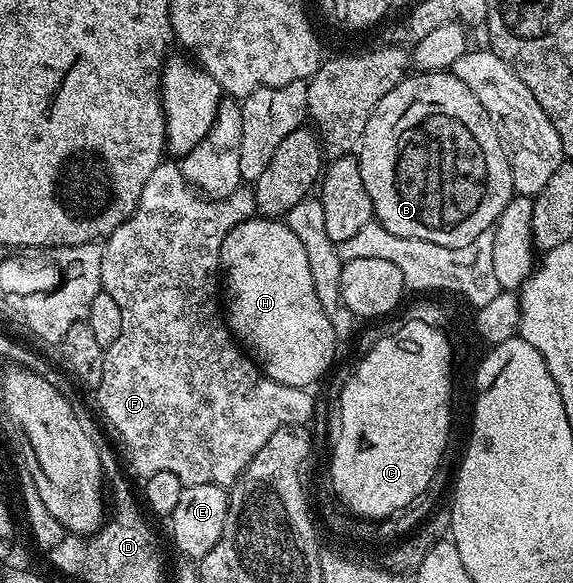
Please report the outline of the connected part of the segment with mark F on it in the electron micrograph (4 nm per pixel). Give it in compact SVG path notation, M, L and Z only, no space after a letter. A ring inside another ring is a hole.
M164 161L153 169L149 181L145 181L145 189L141 189L141 197L135 206L135 212L117 228L112 235L108 235L103 243L101 257L102 290L117 301L121 308L121 337L113 341L103 352L104 372L101 383L97 388L99 407L107 418L107 423L119 434L121 442L127 446L127 455L131 458L131 467L140 475L140 480L146 481L153 477L153 473L177 473L177 477L185 485L209 485L216 483L222 487L234 484L243 474L244 469L253 461L257 449L277 433L285 425L307 425L315 415L315 399L306 387L281 385L273 381L268 375L259 370L259 364L247 354L246 350L237 342L231 329L227 325L224 312L221 310L221 264L219 254L225 237L239 223L252 218L256 214L255 193L250 186L240 185L231 195L223 199L209 199L206 195L195 190L181 173L179 163Z

